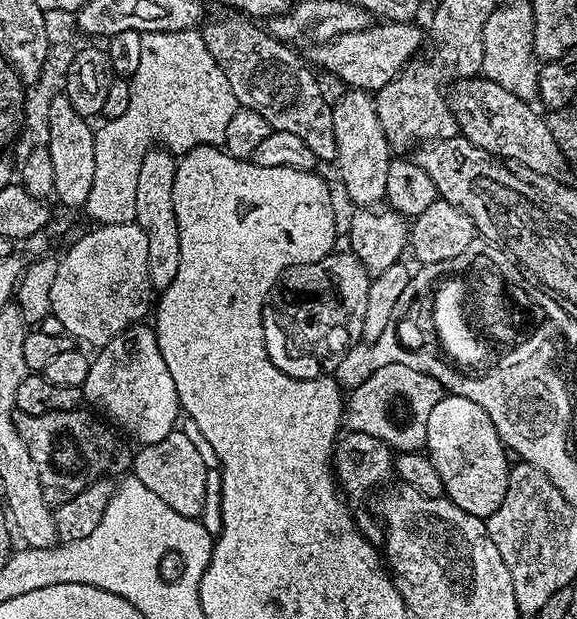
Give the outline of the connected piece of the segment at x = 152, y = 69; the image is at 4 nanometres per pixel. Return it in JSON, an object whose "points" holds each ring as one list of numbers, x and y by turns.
{"points":[[158,31,142,33,142,56,138,71,130,78,130,107,126,107,118,119,110,119,95,130,94,183,90,186,90,199,82,207,93,217,96,225,130,225,135,222,134,195,138,187,138,171,142,171,142,159,148,150,157,145,173,155,183,155,199,145,219,146,226,135,226,126,234,119,237,111,234,91,222,75,222,67,214,63,214,55,206,47,199,32]]}

